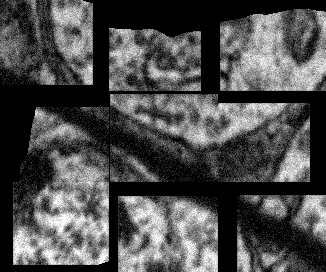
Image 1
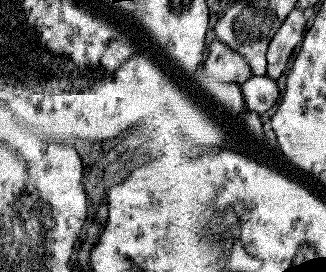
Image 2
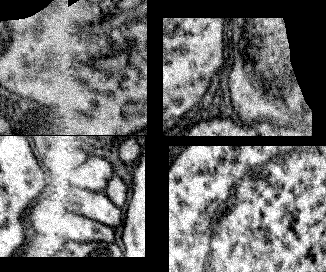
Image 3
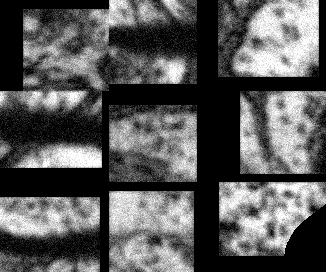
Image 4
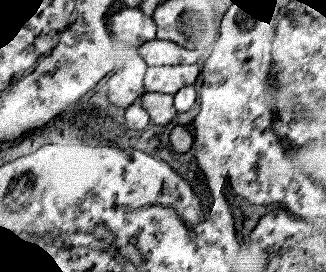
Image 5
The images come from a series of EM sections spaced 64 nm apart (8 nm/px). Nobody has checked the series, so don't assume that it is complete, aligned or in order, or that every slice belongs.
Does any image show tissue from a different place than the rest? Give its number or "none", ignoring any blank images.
none

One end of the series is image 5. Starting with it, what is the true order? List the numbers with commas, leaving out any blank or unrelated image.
5, 3, 1, 2, 4

